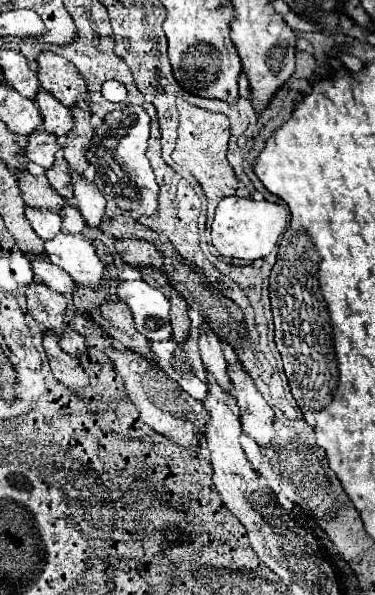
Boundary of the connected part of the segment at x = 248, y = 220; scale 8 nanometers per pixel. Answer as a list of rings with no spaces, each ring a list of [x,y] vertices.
[[[230,196],[224,198],[218,208],[212,222],[212,246],[216,252],[224,258],[242,258],[242,260],[258,260],[266,258],[274,246],[278,244],[278,238],[288,228],[288,208],[284,202],[256,202],[252,198],[238,198]]]

